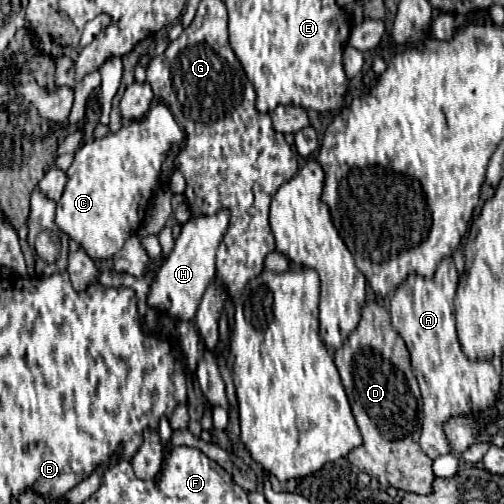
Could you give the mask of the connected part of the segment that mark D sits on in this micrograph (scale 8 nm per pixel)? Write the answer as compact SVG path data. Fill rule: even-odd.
M366 303L358 327L350 333L342 349L334 353L334 363L364 439L360 447L348 453L350 463L382 485L420 495L432 493L432 459L418 445L422 429L420 389L410 369L404 339L390 323L390 313L378 303ZM380 423L390 423L390 429L382 429Z

